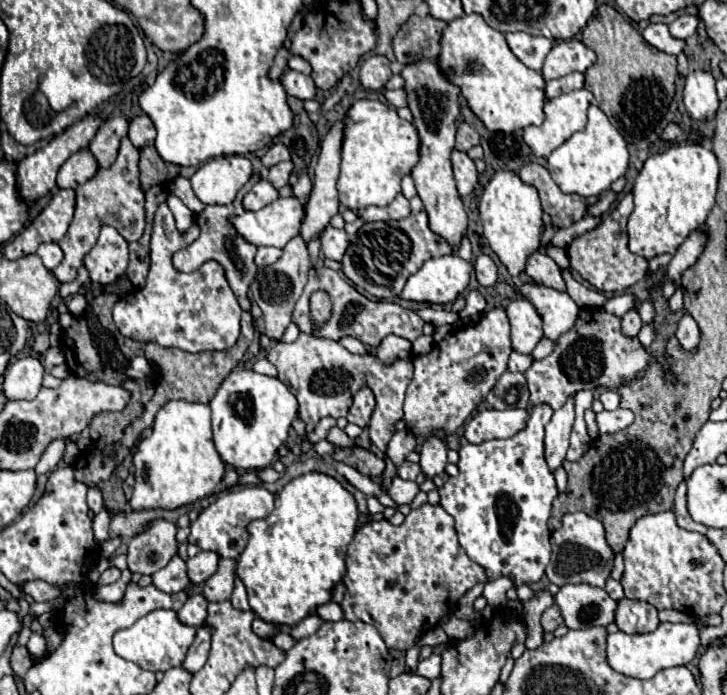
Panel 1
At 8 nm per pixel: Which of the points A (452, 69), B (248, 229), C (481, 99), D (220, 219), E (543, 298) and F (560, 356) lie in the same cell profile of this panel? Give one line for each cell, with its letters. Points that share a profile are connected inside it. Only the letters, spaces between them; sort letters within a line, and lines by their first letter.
A C
B
D
E
F

